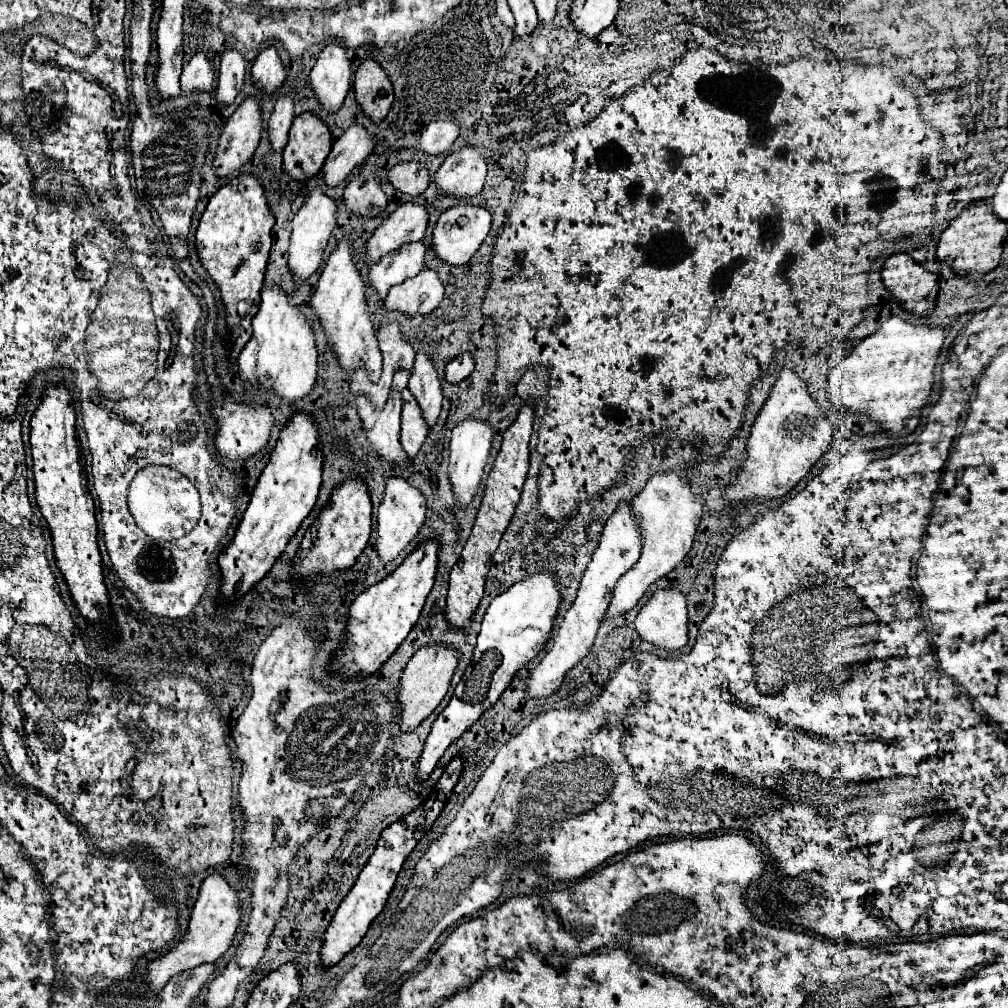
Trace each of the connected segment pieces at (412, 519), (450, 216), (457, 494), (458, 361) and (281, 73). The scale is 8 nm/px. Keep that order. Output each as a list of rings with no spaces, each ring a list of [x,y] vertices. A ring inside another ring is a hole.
[[[390,478],[376,518],[378,518],[378,538],[376,538],[378,556],[382,562],[392,562],[420,532],[426,520],[426,500],[420,494],[420,490],[410,486],[404,478]]]
[[[460,202],[454,208],[446,210],[440,216],[440,220],[434,228],[434,234],[432,234],[432,250],[434,250],[436,258],[450,266],[466,264],[474,256],[474,252],[480,248],[480,244],[484,242],[484,238],[490,230],[490,222],[492,222],[490,212],[480,206],[470,206],[470,204]]]
[[[468,418],[464,422],[460,422],[454,430],[452,430],[452,440],[450,440],[450,464],[448,464],[448,478],[450,478],[450,486],[454,492],[454,498],[458,500],[458,504],[462,508],[468,508],[470,502],[474,500],[476,488],[480,484],[480,476],[482,470],[486,466],[486,460],[490,456],[490,446],[492,446],[492,428],[488,422],[476,420],[476,418]]]
[[[462,354],[462,356],[458,356],[458,358],[454,358],[452,362],[446,364],[446,370],[444,370],[446,372],[446,382],[458,384],[464,378],[468,378],[472,370],[474,370],[472,356],[470,354]]]
[[[266,48],[264,52],[260,52],[250,74],[252,74],[254,86],[264,90],[266,94],[274,94],[286,78],[284,64],[274,48]]]

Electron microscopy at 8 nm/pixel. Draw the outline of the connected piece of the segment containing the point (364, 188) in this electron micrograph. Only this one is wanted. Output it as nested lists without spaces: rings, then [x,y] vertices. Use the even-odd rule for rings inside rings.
[[[368,160],[362,174],[344,188],[342,200],[346,202],[348,212],[352,212],[358,218],[374,218],[386,208],[388,198],[380,190],[374,172],[376,166]]]

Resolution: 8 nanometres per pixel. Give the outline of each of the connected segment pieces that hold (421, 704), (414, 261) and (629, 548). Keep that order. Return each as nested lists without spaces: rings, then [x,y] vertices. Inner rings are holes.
[[[436,644],[436,646],[424,646],[420,648],[410,662],[406,664],[402,676],[400,676],[400,684],[398,684],[398,704],[400,704],[400,730],[402,732],[412,732],[420,726],[420,722],[424,718],[428,718],[432,714],[432,710],[442,702],[442,698],[448,692],[452,674],[458,666],[458,652],[450,650],[444,644]]]
[[[422,242],[402,246],[394,254],[388,254],[380,264],[372,264],[368,272],[370,286],[378,292],[378,298],[384,300],[388,290],[396,284],[402,284],[408,278],[414,278],[424,268],[426,248]]]
[[[622,502],[620,508],[614,512],[614,516],[604,526],[604,532],[600,536],[600,544],[592,556],[592,562],[584,570],[584,576],[582,576],[582,582],[578,588],[578,596],[556,628],[552,648],[530,670],[530,674],[526,678],[526,694],[530,698],[546,698],[546,696],[552,696],[554,692],[558,692],[560,684],[564,682],[564,676],[590,652],[594,638],[596,638],[596,630],[606,614],[608,604],[610,604],[614,586],[616,586],[618,578],[624,576],[638,562],[640,546],[642,546],[642,540],[638,534],[636,520],[632,516],[630,502]]]

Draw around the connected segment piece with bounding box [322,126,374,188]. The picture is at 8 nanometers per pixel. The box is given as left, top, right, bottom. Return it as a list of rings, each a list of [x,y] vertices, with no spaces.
[[[362,126],[348,128],[338,140],[322,166],[322,180],[328,188],[334,188],[346,180],[350,170],[362,164],[374,148],[374,140]]]

